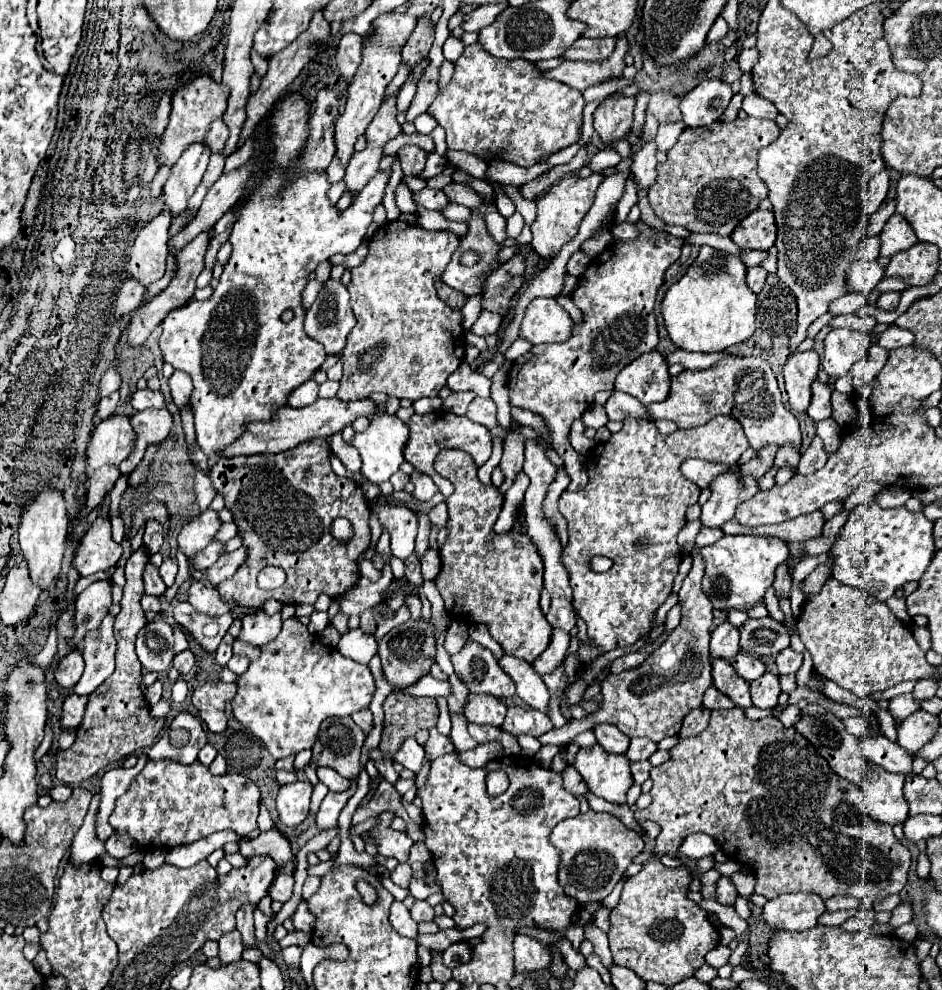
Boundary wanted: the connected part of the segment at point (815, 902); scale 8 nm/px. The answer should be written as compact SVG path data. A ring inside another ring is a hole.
M784 894L766 902L764 920L770 930L808 930L816 926L820 914L824 914L824 902L816 894Z

